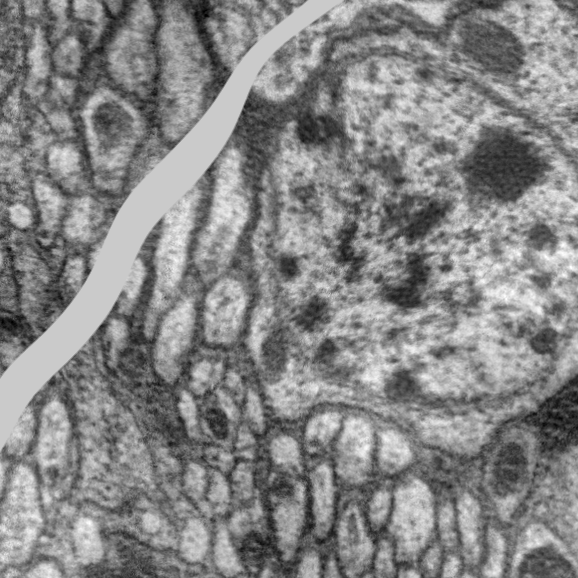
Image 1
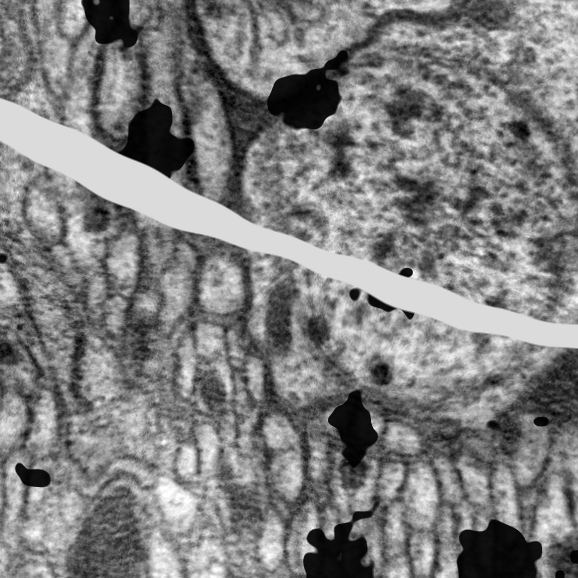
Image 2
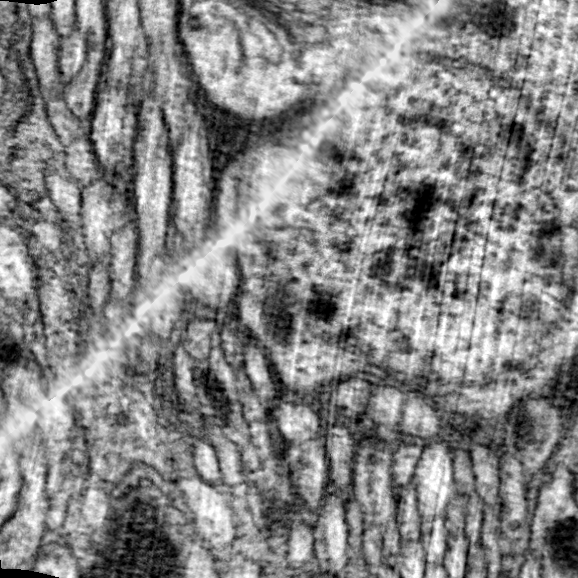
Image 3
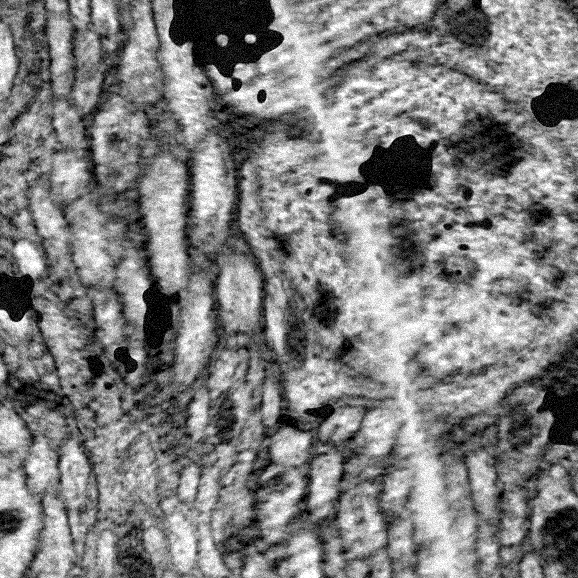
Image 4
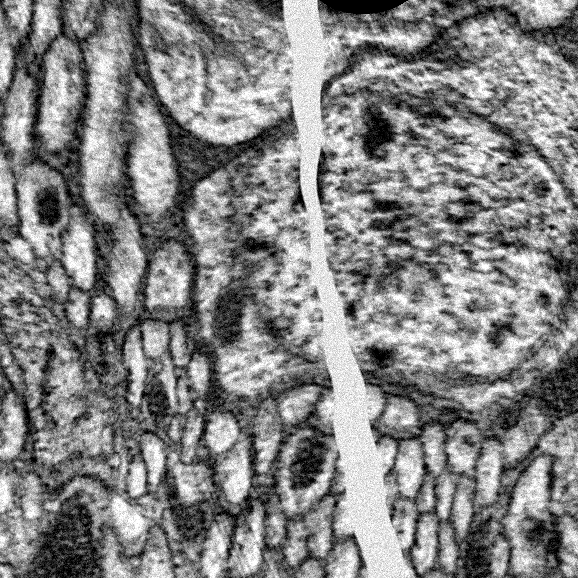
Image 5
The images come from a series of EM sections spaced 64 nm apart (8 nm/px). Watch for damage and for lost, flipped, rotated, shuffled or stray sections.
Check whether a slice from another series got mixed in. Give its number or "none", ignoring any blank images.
none

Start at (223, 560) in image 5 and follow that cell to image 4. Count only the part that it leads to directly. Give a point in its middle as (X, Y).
(257, 571)

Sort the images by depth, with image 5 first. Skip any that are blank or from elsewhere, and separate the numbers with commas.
5, 2, 3, 4, 1

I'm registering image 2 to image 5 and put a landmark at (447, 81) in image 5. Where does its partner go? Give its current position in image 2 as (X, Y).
(473, 46)

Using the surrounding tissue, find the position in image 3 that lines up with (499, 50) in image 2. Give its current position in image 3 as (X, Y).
(500, 58)

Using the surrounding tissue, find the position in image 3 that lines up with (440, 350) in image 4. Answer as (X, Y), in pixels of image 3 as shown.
(453, 362)

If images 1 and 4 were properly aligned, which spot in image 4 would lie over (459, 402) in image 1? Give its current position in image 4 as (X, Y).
(467, 376)

